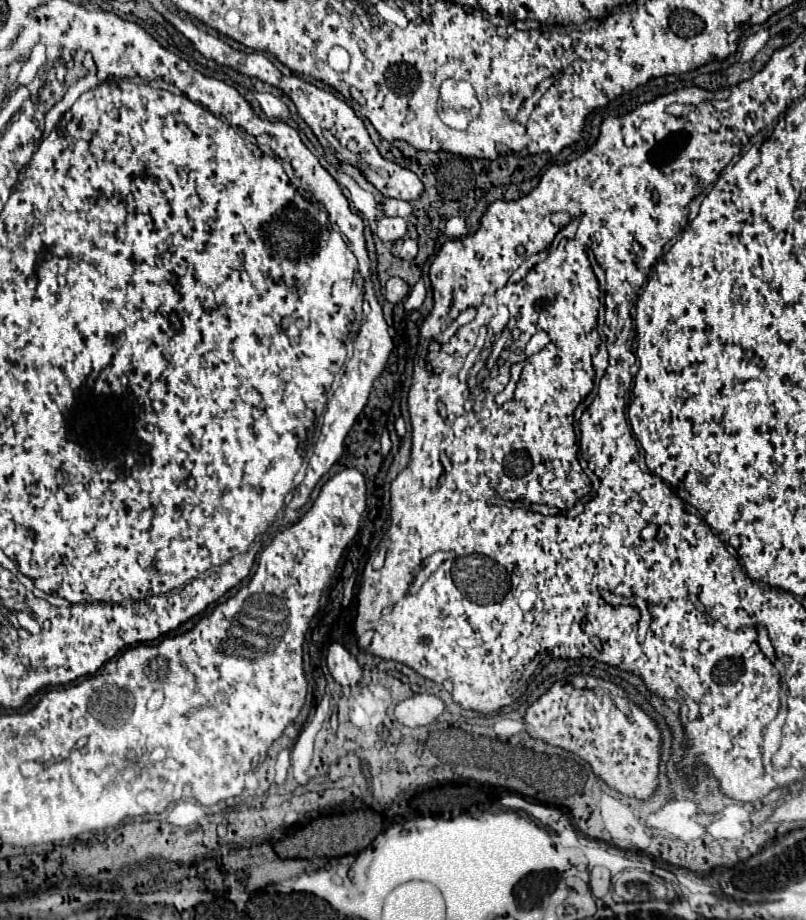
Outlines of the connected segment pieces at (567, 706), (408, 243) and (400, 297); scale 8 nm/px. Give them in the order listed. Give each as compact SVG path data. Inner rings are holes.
M588 674L583 680L583 688L577 688L573 682L555 682L547 694L531 704L525 714L527 732L533 738L561 746L587 760L593 772L613 790L641 800L649 798L657 788L661 746L657 724L639 706L631 706L625 690L619 686ZM619 698L627 702L627 708L619 704Z
M405 238L403 240L403 248L399 252L399 258L403 260L413 260L417 256L417 242L411 240L411 238Z
M389 278L387 286L385 286L385 298L391 302L391 304L399 304L407 298L409 294L409 286L407 282L403 282L401 278Z

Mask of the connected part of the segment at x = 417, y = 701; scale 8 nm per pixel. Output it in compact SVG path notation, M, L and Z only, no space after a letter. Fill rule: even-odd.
M417 694L397 704L395 716L397 716L397 722L409 728L415 728L415 726L431 724L443 710L445 710L445 704L437 696Z

